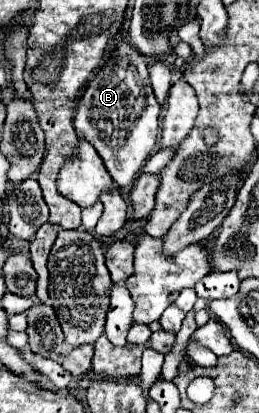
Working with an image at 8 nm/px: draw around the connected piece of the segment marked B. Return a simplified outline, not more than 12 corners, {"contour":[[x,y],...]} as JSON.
{"contour":[[120,40],[80,98],[74,130],[114,182],[156,146],[148,64]]}

